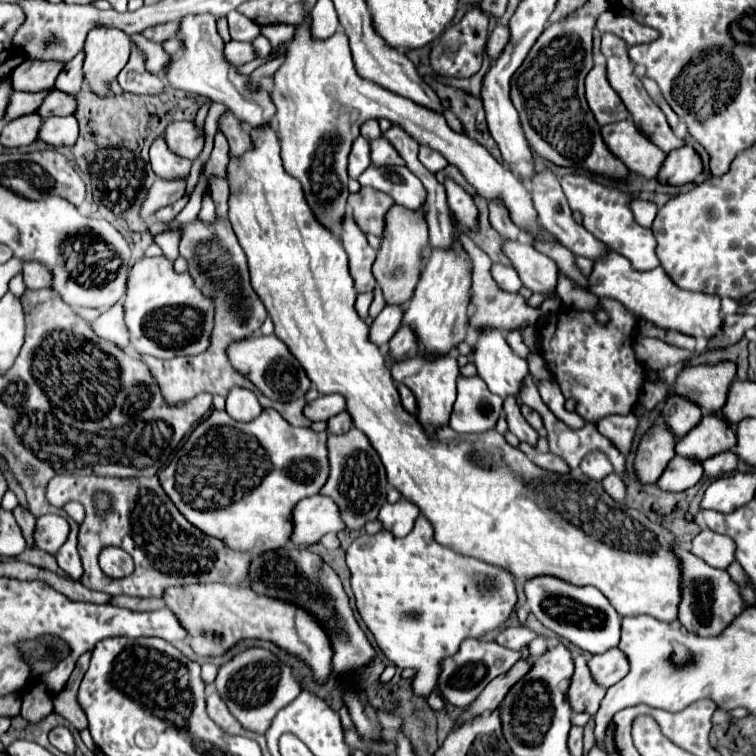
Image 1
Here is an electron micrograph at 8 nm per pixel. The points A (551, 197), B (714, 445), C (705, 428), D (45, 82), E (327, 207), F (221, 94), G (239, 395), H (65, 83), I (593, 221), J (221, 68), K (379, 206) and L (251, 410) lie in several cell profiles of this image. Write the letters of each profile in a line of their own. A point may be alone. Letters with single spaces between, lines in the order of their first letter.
A
B C
D
E
F J
G L
H
I
K

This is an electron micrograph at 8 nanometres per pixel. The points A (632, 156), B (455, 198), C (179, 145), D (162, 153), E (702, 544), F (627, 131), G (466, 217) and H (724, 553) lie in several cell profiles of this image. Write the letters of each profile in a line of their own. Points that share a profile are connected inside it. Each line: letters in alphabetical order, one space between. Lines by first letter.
A F
B G
C
D
E H

